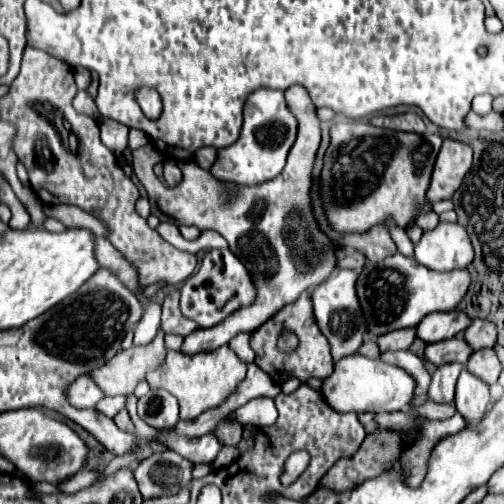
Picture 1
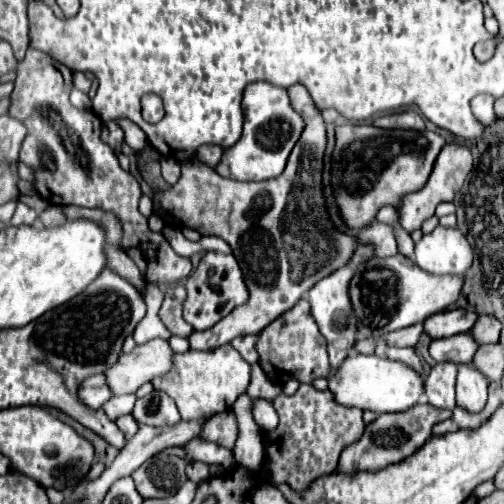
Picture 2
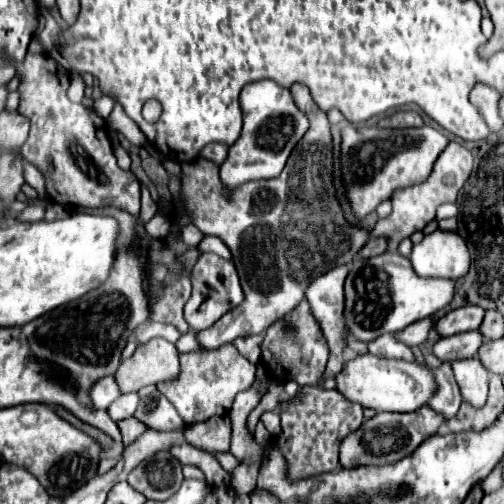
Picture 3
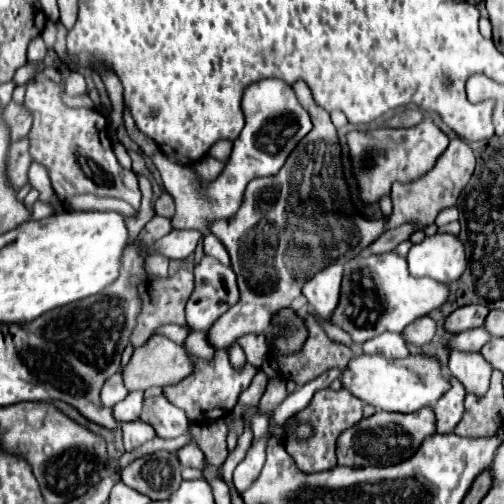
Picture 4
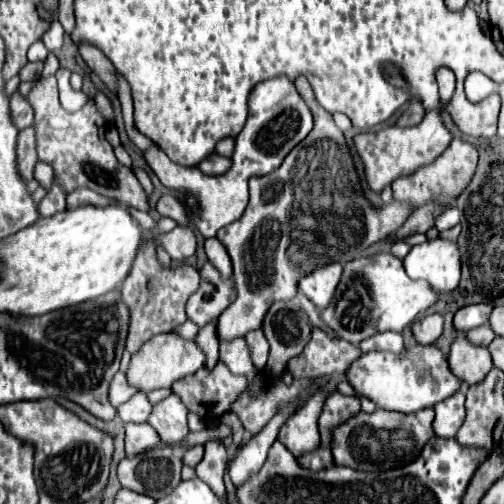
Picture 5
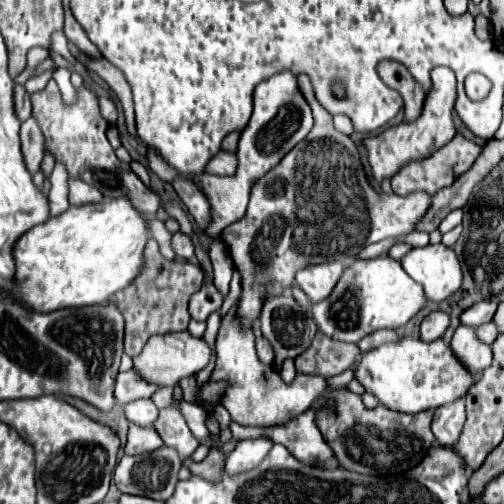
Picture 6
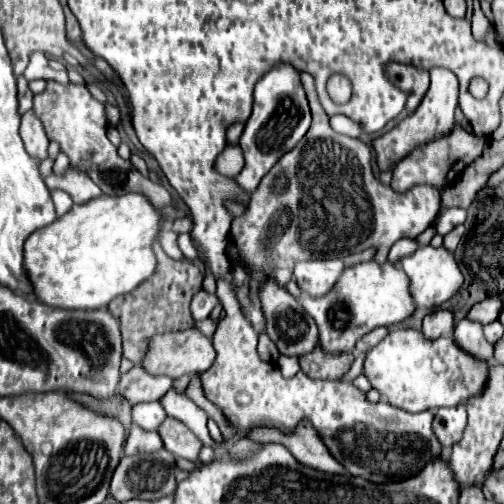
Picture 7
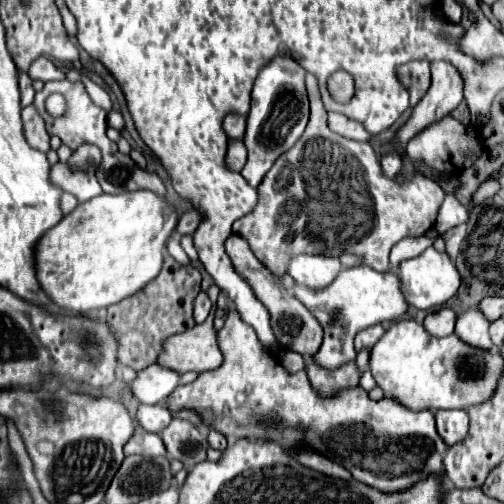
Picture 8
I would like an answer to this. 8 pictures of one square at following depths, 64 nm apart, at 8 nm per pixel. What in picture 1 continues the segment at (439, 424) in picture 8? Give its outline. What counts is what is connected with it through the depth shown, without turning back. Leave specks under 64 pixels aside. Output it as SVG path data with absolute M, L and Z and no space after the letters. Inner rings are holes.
M442 364L432 374L432 382L428 388L428 398L438 404L448 404L454 400L454 386L456 378L462 372L462 364Z

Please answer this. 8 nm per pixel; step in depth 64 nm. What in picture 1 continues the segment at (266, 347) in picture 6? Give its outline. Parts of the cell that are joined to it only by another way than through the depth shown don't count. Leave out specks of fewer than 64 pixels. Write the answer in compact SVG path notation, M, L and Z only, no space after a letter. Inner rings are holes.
M238 334L232 342L230 342L230 348L246 362L254 362L254 350L250 348L250 334Z

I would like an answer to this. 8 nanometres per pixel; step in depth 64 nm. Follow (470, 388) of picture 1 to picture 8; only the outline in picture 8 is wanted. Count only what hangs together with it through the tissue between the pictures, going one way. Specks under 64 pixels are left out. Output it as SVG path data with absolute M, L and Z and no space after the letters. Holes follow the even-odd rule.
M478 306L468 308L466 312L462 312L456 320L456 334L462 340L468 340L468 344L478 346L478 348L492 348L492 340L490 340L490 322L488 318L480 312Z

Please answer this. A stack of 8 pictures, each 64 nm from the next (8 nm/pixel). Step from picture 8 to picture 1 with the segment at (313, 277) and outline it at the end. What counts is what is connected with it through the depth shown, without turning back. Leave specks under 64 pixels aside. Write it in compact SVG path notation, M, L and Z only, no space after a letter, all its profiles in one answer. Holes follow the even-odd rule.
M336 270L328 280L324 280L320 286L312 292L312 304L314 304L314 316L320 326L320 332L328 338L332 358L338 362L344 356L354 354L364 338L364 320L360 316L360 306L356 304L356 272L354 270Z

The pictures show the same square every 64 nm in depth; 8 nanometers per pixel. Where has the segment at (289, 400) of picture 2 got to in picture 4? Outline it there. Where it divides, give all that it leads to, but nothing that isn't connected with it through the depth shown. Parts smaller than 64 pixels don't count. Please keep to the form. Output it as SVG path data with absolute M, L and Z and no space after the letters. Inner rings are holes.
M330 388L316 392L316 396L312 398L312 404L304 410L298 412L298 416L304 416L304 420L312 420L312 428L316 432L316 436L312 436L312 440L308 440L308 444L296 444L296 440L286 440L286 450L288 454L294 458L296 466L304 472L320 472L320 470L328 470L336 466L336 438L342 432L342 428L350 428L350 424L356 424L362 418L362 400L358 400L356 396L352 396L348 390L340 390L334 392Z

